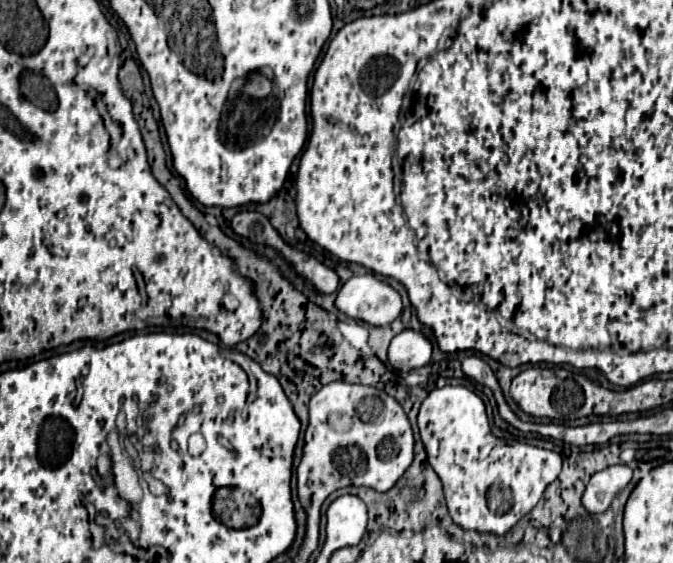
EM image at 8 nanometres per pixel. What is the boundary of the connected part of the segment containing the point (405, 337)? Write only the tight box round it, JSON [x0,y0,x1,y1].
[387,329,431,371]

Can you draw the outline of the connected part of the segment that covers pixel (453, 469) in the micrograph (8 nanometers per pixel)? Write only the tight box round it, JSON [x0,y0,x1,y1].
[417,385,561,535]

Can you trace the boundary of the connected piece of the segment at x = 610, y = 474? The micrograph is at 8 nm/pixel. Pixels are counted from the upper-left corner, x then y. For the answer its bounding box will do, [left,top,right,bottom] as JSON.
[583,465,633,513]

